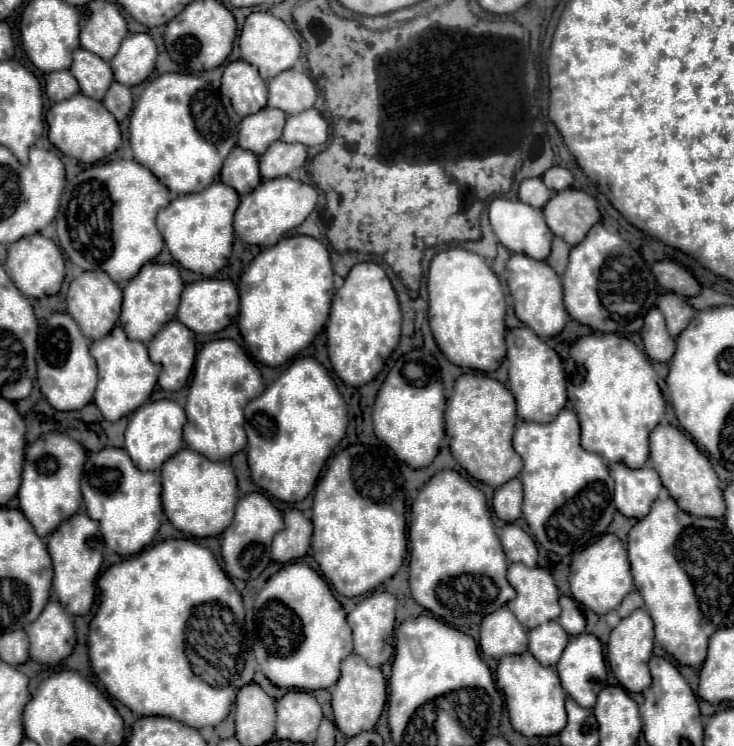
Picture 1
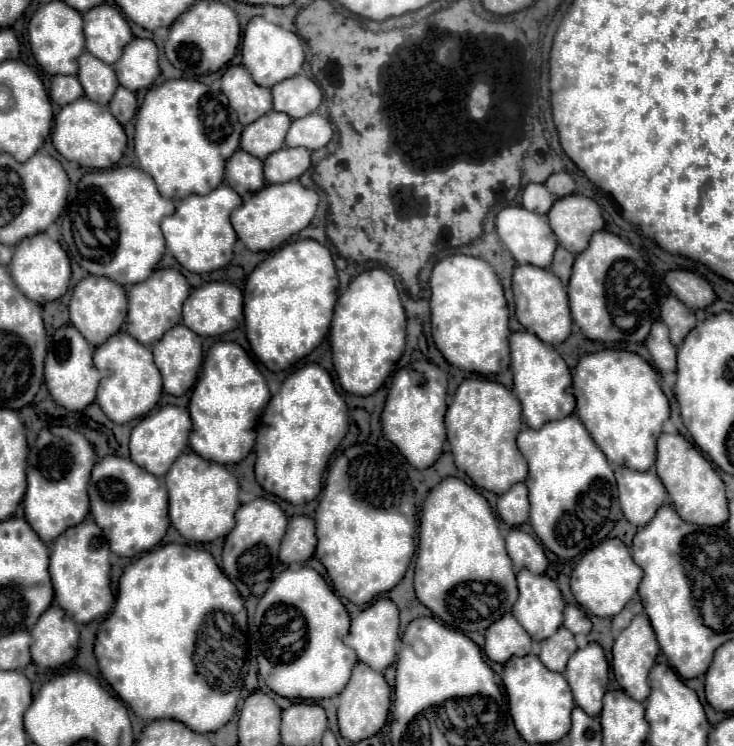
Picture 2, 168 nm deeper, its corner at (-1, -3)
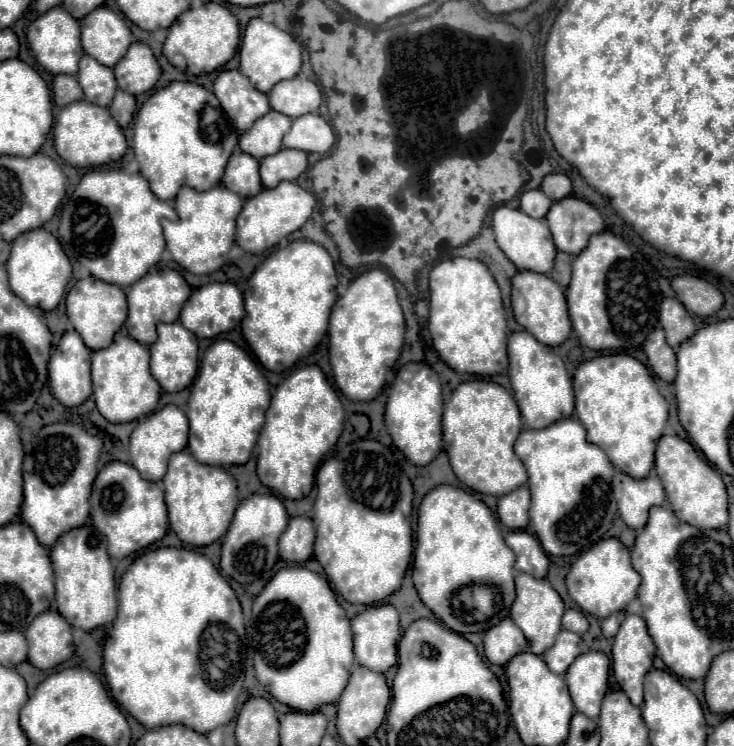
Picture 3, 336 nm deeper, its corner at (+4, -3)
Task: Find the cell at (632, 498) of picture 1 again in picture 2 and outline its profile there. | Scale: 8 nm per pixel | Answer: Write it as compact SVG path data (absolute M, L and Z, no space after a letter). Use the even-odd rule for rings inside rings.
M615 467L615 479L619 489L619 505L625 519L633 525L647 525L667 497L657 473Z

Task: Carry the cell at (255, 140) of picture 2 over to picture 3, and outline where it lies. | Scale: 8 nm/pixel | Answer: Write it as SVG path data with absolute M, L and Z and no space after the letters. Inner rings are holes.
M270 111L260 117L246 133L240 135L240 149L256 159L274 155L282 149L282 137L292 127L292 119L280 115L278 111Z

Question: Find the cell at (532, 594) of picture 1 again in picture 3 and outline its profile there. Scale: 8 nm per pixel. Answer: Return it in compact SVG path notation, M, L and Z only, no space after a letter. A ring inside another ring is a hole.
M528 573L516 575L516 601L510 607L512 621L522 629L524 637L530 641L530 651L536 655L542 655L552 643L556 641L556 635L560 633L562 615L566 607L560 599L560 595L552 589L552 585L546 579L536 579Z

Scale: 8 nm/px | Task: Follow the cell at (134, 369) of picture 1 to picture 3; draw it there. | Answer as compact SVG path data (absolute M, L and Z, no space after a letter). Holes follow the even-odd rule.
M116 333L114 341L106 349L92 353L92 381L94 381L94 401L98 411L110 423L134 421L156 409L160 399L160 385L152 379L148 367L148 347L136 343L126 333Z

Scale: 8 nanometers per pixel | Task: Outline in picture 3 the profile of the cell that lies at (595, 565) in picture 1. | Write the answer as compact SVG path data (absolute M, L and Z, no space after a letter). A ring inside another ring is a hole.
M614 537L604 538L593 545L571 566L566 575L566 587L570 597L596 619L604 619L616 611L622 611L634 597L640 585L640 575L630 563L630 551Z

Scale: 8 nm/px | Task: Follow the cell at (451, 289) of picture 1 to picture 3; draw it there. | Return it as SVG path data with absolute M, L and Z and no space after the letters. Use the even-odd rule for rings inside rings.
M454 257L430 271L430 319L434 349L454 371L470 375L500 375L508 369L506 313L500 289L482 261Z

